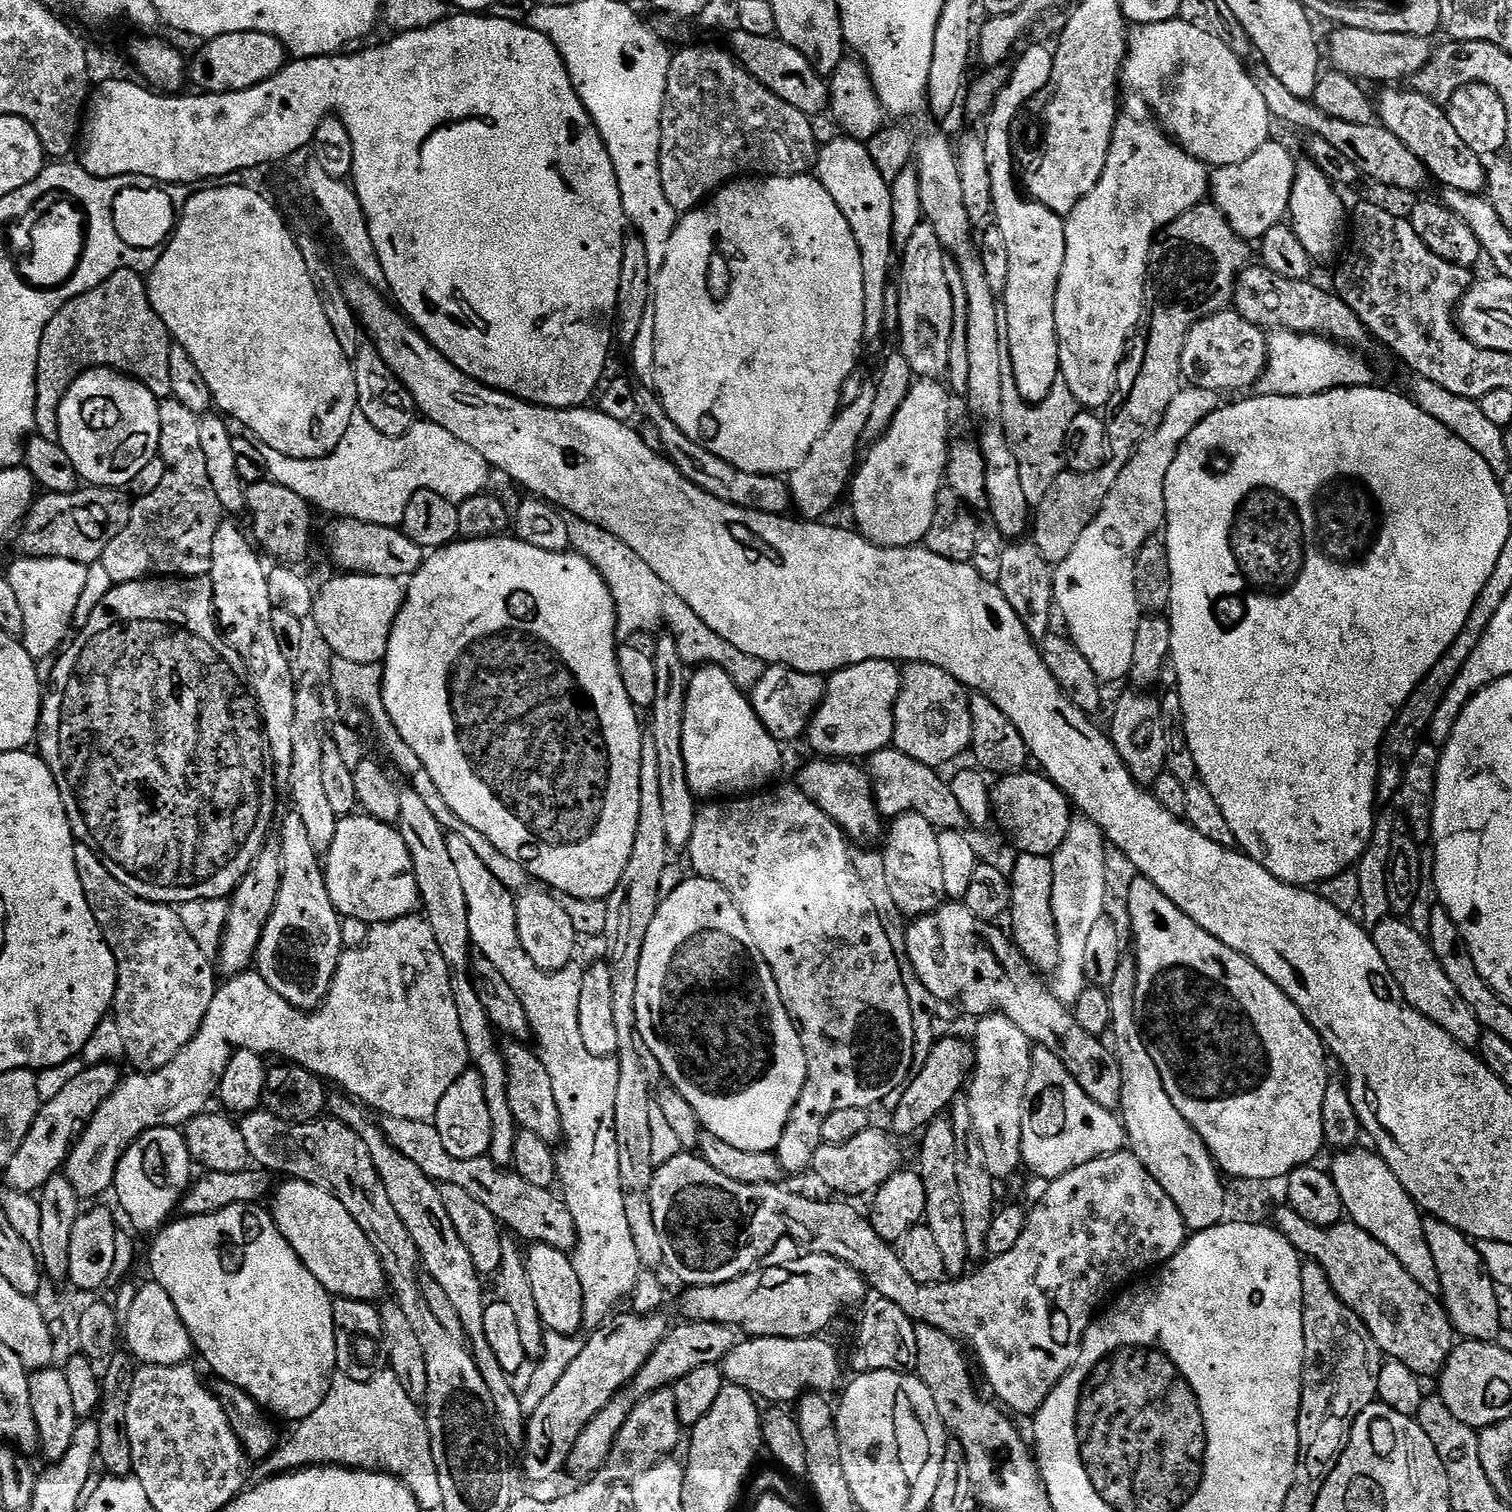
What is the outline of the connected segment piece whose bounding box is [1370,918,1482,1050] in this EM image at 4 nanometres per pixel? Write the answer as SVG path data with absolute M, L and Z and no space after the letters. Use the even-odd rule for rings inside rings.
M1389 918L1371 929L1370 935L1374 946L1378 946L1378 954L1382 954L1382 962L1394 974L1406 1002L1418 1010L1430 1022L1434 1022L1446 1034L1450 1034L1463 1048L1475 1049L1480 1043L1482 1029L1474 1010L1466 1006L1466 998L1454 990L1454 982L1446 978L1446 970L1438 962L1434 950L1425 937L1412 929L1411 923L1404 918Z

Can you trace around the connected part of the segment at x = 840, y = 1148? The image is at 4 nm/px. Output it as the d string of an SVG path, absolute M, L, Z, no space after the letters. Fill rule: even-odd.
M870 1126L858 1134L858 1138L850 1138L850 1142L821 1143L812 1159L810 1172L826 1187L841 1192L844 1195L841 1197L856 1198L852 1196L860 1196L863 1192L875 1193L900 1167L900 1152L896 1149L895 1142L886 1133L879 1132L876 1126Z

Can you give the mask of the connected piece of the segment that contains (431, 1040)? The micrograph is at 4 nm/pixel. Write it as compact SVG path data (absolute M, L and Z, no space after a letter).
M413 914L411 916L403 916L397 920L391 920L388 924L374 924L369 927L361 946L349 948L341 952L338 970L332 979L328 996L319 1008L305 1010L290 1006L290 1002L286 1002L280 994L274 994L274 990L270 990L270 986L266 986L264 979L255 970L242 972L238 976L225 979L217 987L216 993L214 994L214 1002L210 1002L210 1008L206 1010L206 1016L200 1029L194 1034L194 1038L188 1045L179 1054L173 1056L169 1064L157 1068L155 1072L132 1074L136 1076L125 1075L111 1094L98 1106L98 1110L94 1115L88 1119L88 1123L84 1125L82 1131L77 1135L72 1146L72 1151L68 1153L68 1159L65 1160L62 1169L63 1175L67 1176L70 1186L74 1186L76 1193L82 1198L88 1198L88 1196L102 1195L107 1188L109 1191L115 1185L116 1171L120 1165L120 1160L126 1154L129 1146L143 1132L146 1130L154 1130L155 1128L180 1128L187 1124L189 1120L193 1120L195 1116L205 1111L211 1105L208 1103L214 1100L214 1097L217 1095L220 1087L220 1079L228 1065L228 1057L233 1050L250 1050L265 1058L276 1056L272 1058L279 1058L281 1061L289 1064L297 1064L306 1070L310 1070L325 1081L331 1082L333 1080L338 1087L345 1088L349 1092L345 1093L353 1101L367 1106L373 1113L375 1113L374 1111L380 1112L379 1115L381 1117L393 1116L394 1118L410 1118L411 1120L431 1121L438 1110L438 1102L442 1102L442 1094L446 1094L446 1090L450 1090L450 1086L454 1086L456 1079L464 1072L469 1071L470 1068L468 1043L462 1034L462 1026L458 1018L458 1006L454 1006L454 990L450 982L448 963L446 962L446 958L442 958L442 950L438 950L438 942L434 942L434 930L428 925L427 919L423 915Z

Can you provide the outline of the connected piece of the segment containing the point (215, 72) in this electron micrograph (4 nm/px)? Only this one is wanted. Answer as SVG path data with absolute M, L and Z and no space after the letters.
M239 32L238 34L222 34L212 40L203 41L199 45L196 57L191 57L186 68L186 76L193 84L193 89L206 92L237 92L250 90L250 86L258 86L274 74L284 69L289 63L290 53L278 38L261 32Z

